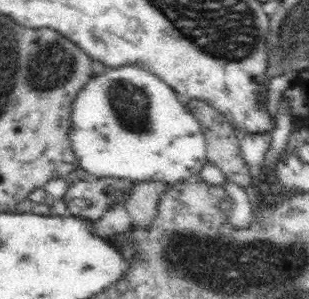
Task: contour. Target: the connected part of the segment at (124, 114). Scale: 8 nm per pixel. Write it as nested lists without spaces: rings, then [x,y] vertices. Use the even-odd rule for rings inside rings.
[[[135,66],[107,70],[105,74],[89,80],[89,84],[77,94],[73,102],[69,140],[80,173],[95,174],[99,183],[159,181],[172,185],[188,182],[208,162],[204,130],[195,116],[179,102],[175,92],[163,80]],[[123,104],[141,104],[141,108],[149,104],[149,124],[137,124],[137,112],[133,112],[133,108],[123,108]]]

